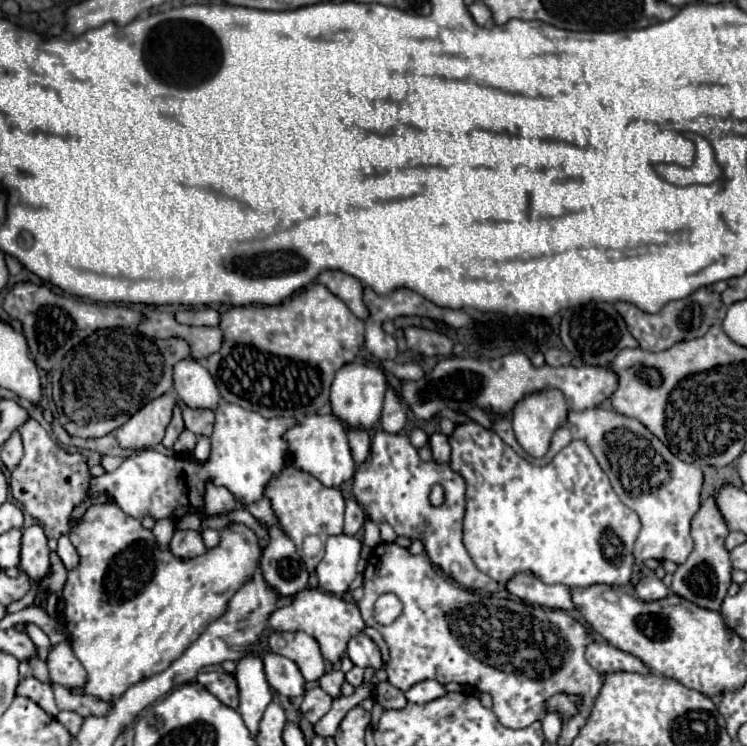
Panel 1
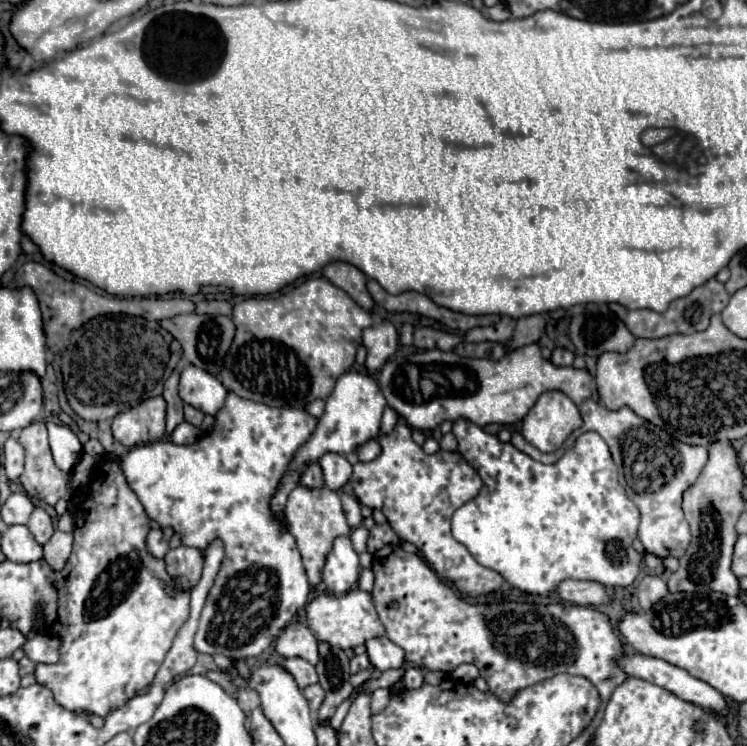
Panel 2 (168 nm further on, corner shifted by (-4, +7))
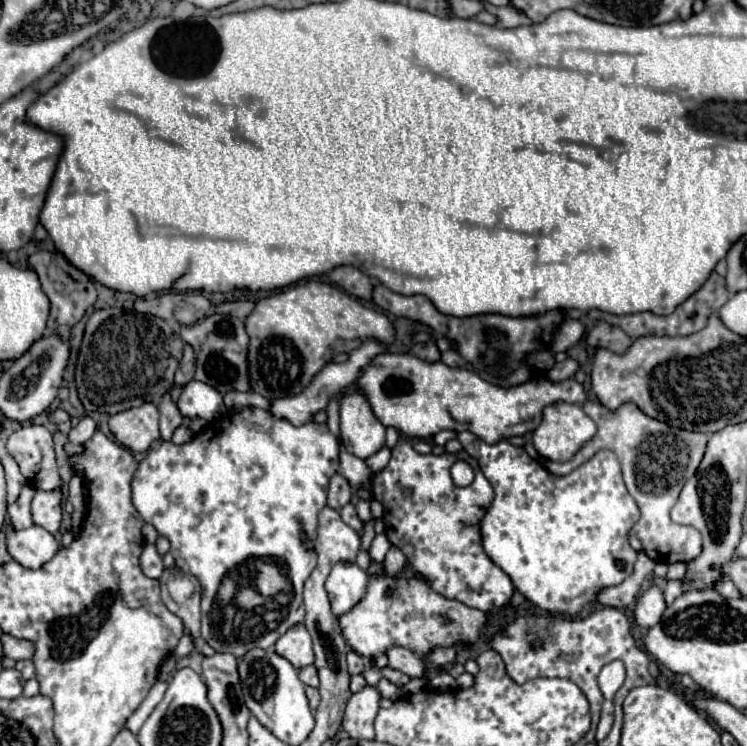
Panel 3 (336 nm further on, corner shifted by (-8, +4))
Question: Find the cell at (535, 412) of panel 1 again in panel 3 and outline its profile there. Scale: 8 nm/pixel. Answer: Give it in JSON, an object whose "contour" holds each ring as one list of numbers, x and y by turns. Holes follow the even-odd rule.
{"contour":[[556,402,556,404,550,404,544,408,544,418,542,418,540,426,534,430,532,442,540,456,544,456,548,460,556,460,556,462,566,462,566,460,574,458,574,454,594,436,596,436,596,424,590,416,586,416,582,412,582,408,578,404]]}

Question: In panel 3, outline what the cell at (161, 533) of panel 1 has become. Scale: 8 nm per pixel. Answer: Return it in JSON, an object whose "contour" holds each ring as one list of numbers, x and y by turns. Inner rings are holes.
{"contour":[[144,544,144,550,140,554,140,568,148,578,160,578,164,566,162,556,156,552,154,544]]}

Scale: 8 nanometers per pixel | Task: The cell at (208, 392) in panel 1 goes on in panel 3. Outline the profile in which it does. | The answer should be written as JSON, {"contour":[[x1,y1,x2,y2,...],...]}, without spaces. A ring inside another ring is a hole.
{"contour":[[188,382,180,394,178,410,182,416,188,418,204,418,204,420,218,420,226,414,226,406,222,402,222,396,208,388,204,382]]}

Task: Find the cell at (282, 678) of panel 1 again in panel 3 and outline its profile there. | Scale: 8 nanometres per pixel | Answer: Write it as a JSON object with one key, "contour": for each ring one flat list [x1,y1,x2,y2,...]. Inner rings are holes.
{"contour":[[308,666,308,668,302,668,298,672,300,680,306,684,306,686,312,686,312,688,318,688,318,674,316,674,316,668,314,666]]}

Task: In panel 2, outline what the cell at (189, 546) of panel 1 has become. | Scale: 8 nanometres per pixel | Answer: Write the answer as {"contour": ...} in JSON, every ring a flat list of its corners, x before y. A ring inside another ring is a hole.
{"contour":[[178,545,176,549,170,549,164,559,168,565,168,573,182,589,192,589,196,585,204,565,204,553,200,549]]}

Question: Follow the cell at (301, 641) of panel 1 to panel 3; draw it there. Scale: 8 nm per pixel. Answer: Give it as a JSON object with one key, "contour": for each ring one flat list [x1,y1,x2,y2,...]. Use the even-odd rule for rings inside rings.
{"contour":[[296,624,284,636,280,636,278,642,274,644,274,650,286,660,290,660,290,664,296,670,302,670,314,664,312,638,308,636,308,630,304,628,304,624]]}

